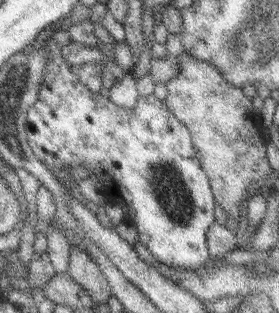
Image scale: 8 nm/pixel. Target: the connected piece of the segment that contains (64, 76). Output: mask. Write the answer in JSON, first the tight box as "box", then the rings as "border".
{"box":[25,38,215,270],"border":[[[51,38],[42,47],[48,53],[48,64],[38,101],[26,111],[25,134],[33,154],[57,175],[63,165],[86,167],[90,176],[98,168],[113,177],[112,191],[120,197],[129,224],[136,227],[139,241],[160,263],[183,270],[200,268],[210,262],[207,233],[215,222],[215,198],[208,176],[195,156],[189,129],[168,109],[163,100],[151,94],[139,96],[132,109],[112,103],[100,92],[93,93],[78,81],[74,69],[62,58],[61,46]]]}

